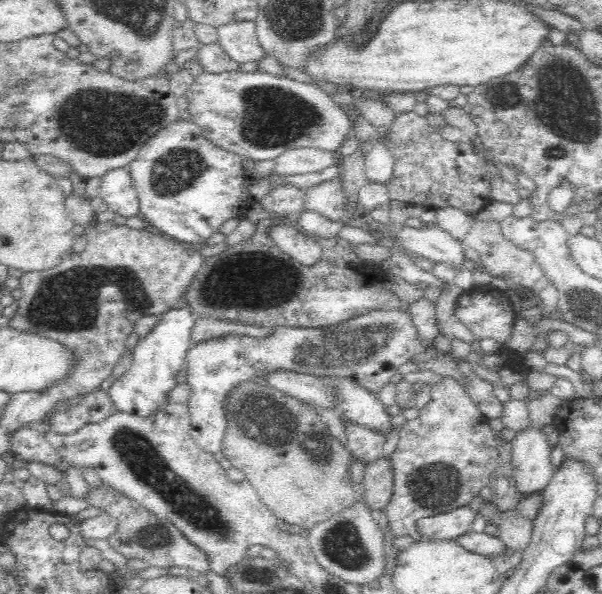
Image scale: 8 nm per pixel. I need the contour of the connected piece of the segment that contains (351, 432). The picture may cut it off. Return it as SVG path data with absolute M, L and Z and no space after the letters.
M348 422L348 450L355 458L374 462L382 455L382 447L386 445L386 440L377 433L359 428L357 425Z

